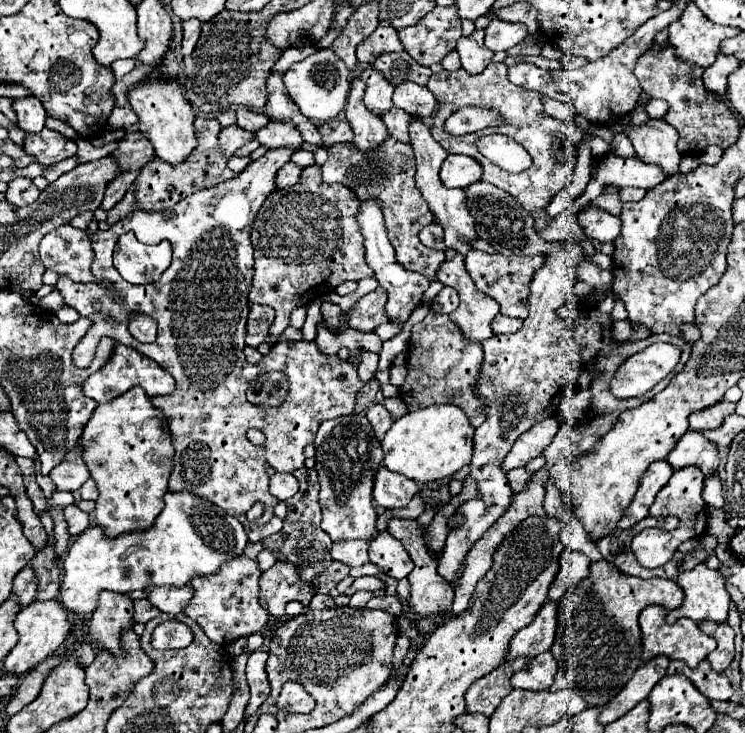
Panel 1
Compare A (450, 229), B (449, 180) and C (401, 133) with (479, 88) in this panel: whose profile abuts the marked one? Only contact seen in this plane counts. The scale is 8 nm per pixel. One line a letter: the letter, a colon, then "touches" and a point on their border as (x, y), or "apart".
A: touches (437, 142)
B: touches (473, 159)
C: apart

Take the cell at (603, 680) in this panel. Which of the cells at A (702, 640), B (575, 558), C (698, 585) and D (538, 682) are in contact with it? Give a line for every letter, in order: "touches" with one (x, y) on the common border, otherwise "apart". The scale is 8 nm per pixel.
A: touches (639, 625)
B: touches (577, 583)
C: touches (683, 596)
D: touches (556, 667)

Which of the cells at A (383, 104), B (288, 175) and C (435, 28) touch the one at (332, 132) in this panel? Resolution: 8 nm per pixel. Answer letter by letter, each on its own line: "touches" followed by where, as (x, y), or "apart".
A: apart
B: apart
C: apart

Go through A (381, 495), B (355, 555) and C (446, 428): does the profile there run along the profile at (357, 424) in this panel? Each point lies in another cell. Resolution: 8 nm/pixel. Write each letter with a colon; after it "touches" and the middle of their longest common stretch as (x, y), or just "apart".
A: touches (372, 489)
B: touches (351, 539)
C: touches (383, 452)

